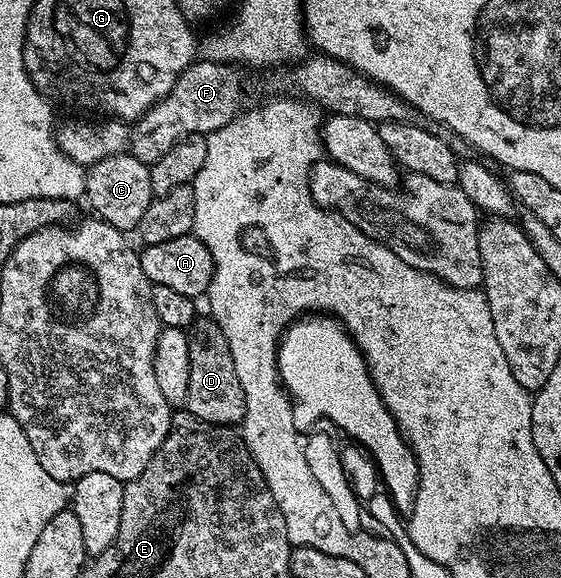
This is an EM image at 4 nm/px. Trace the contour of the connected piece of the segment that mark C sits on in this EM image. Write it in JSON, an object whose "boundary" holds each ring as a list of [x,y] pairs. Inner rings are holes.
{"boundary":[[[123,153],[104,157],[91,163],[86,172],[85,202],[90,202],[90,207],[94,210],[91,212],[97,218],[103,219],[120,232],[133,232],[140,225],[140,217],[144,217],[148,205],[155,198],[150,168],[135,155]]]}

